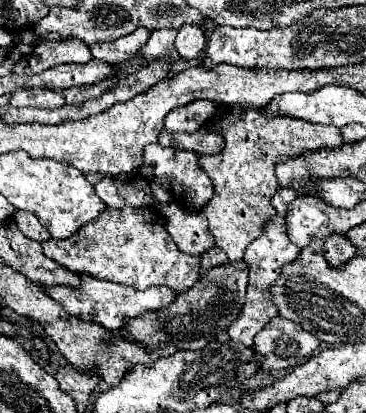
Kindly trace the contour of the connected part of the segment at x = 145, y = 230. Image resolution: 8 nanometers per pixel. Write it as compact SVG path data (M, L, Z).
M125 207L121 211L105 209L97 221L85 225L69 239L45 241L43 253L75 273L87 273L95 279L105 279L135 289L167 285L173 291L183 293L199 279L201 257L183 255L183 251L177 249L177 245L165 231L161 215L145 207Z

